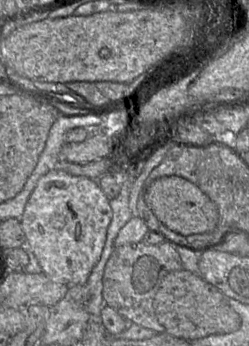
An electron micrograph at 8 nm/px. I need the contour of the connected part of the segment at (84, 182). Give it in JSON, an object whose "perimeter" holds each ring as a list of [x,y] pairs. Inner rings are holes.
{"perimeter":[[[55,168],[39,179],[26,203],[20,222],[27,245],[43,273],[53,282],[72,286],[87,284],[101,257],[111,219],[110,199],[101,190],[96,179],[71,175],[61,168]]]}

